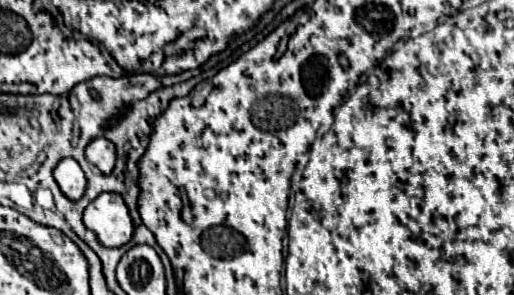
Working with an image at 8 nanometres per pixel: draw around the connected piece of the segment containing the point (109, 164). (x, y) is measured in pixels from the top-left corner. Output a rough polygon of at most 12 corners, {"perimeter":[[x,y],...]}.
{"perimeter":[[105,137],[93,139],[85,155],[105,175],[117,161],[115,143]]}

